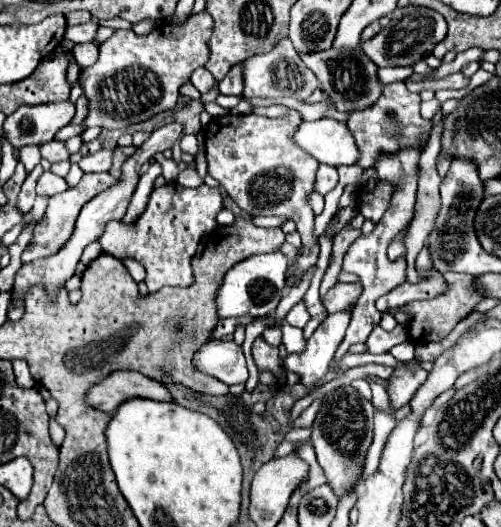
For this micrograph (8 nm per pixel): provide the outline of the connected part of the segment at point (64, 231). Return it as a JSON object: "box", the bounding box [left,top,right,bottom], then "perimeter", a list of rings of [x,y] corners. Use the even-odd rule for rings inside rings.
{"box":[22,173,118,263],"perimeter":[[[86,173],[76,187],[66,189],[64,193],[58,193],[58,195],[50,197],[48,207],[46,207],[46,213],[44,213],[42,221],[36,223],[32,241],[30,241],[30,245],[28,245],[28,247],[24,249],[24,253],[22,253],[22,263],[30,263],[30,261],[34,261],[34,259],[48,257],[48,255],[56,253],[56,251],[68,241],[68,237],[72,235],[72,229],[74,229],[74,223],[76,223],[76,217],[78,217],[80,209],[82,209],[92,197],[96,197],[98,193],[106,191],[108,187],[112,187],[116,181],[118,181],[118,179],[112,177],[110,173],[90,173],[90,175]]]}

